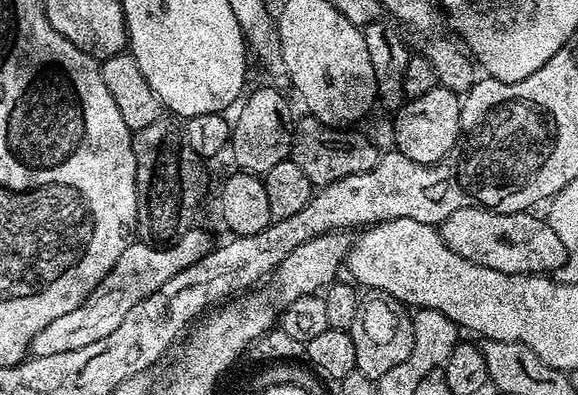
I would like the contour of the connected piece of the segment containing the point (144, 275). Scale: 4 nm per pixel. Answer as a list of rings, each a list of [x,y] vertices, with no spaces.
[[[199,228],[186,231],[177,242],[171,243],[167,248],[149,246],[147,242],[139,240],[133,241],[132,245],[126,248],[126,252],[118,256],[118,264],[114,264],[114,268],[104,277],[102,284],[94,288],[94,292],[81,306],[74,308],[74,312],[66,312],[66,316],[58,316],[58,320],[46,324],[46,328],[42,328],[38,336],[34,336],[30,345],[31,357],[74,352],[74,348],[86,348],[86,344],[94,344],[94,340],[110,336],[110,332],[114,332],[114,328],[122,324],[126,312],[130,312],[130,308],[134,308],[138,300],[146,300],[146,296],[158,292],[158,288],[162,288],[162,284],[166,284],[170,276],[202,260],[202,256],[211,252],[213,245],[214,239]]]

